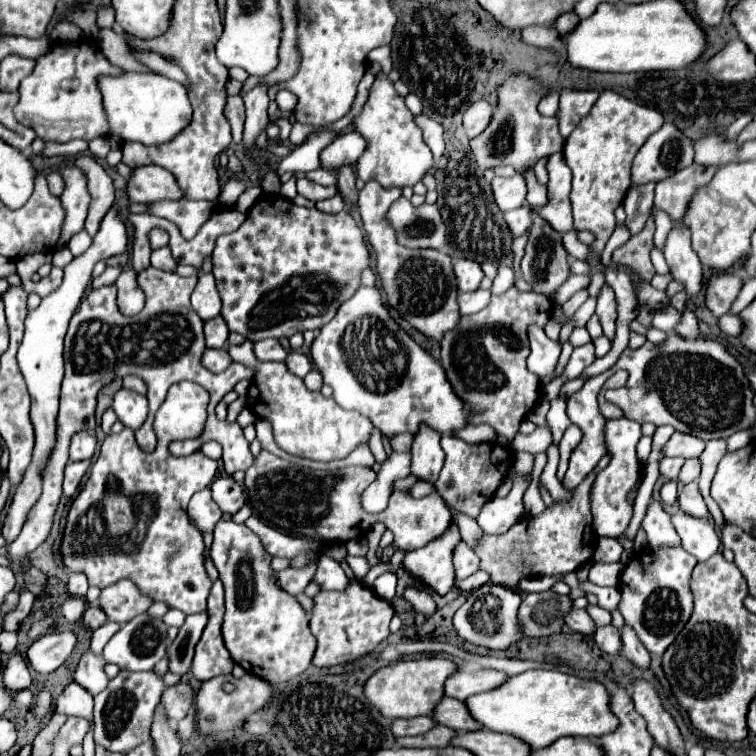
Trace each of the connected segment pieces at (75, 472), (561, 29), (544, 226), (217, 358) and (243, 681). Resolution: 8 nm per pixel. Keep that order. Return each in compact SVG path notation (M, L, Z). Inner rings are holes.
M78 461L78 463L68 463L64 469L64 495L72 497L84 477L84 473L88 471L90 461Z
M566 13L561 15L553 24L553 28L558 31L559 34L561 34L562 39L564 40L564 46L566 46L566 35L576 27L576 25L579 23L580 19L578 16L573 13Z
M534 215L534 225L530 227L530 239L526 245L526 253L522 257L522 277L526 283L532 285L534 293L540 293L548 299L554 299L556 289L570 277L570 265L568 265L568 253L562 245L562 233L556 233L548 221Z
M206 349L204 357L202 357L202 365L206 365L206 369L210 369L212 373L222 373L230 367L232 359L228 355L226 349Z
M218 675L218 677L202 683L202 687L196 695L196 723L202 733L214 735L218 741L226 741L226 739L234 737L236 729L240 729L242 721L250 713L254 713L256 709L262 709L266 705L268 697L270 697L270 683L260 677L244 675L244 677L236 679L232 675ZM224 683L232 683L234 691L226 693Z

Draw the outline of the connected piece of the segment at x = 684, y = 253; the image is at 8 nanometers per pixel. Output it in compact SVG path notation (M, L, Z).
M678 223L668 233L664 257L670 267L670 275L684 285L688 301L692 301L702 289L702 265L690 247L688 229L684 229L684 225Z

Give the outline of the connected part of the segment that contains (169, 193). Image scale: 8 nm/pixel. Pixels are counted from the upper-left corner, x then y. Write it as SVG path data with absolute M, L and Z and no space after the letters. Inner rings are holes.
M148 165L136 167L128 179L128 197L132 203L154 203L154 201L180 201L184 191L180 189L176 177L164 167Z

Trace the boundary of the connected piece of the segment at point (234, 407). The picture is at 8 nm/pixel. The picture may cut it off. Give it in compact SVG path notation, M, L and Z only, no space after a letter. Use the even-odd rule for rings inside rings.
M238 397L234 403L230 403L230 405L228 405L226 421L228 421L228 423L234 423L236 417L238 417L238 413L240 413L244 407L246 407L246 397Z

